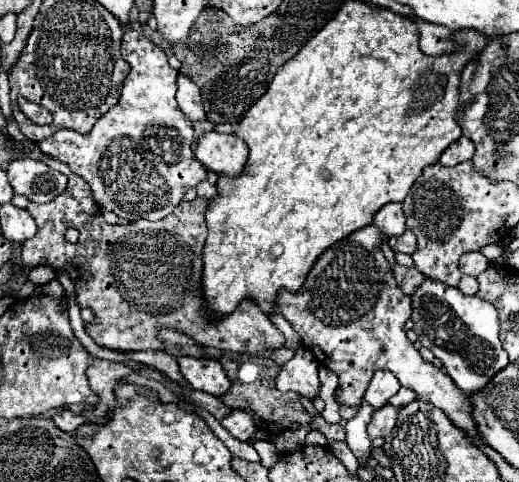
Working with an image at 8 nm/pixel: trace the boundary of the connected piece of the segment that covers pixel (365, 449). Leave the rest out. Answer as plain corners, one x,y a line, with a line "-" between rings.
366,400
360,402
358,414
348,420
346,424
346,444
350,446
350,450
354,452
354,456
360,460
360,464
364,466
371,458
371,440
366,434
366,426
372,418
374,408
370,404
366,404

